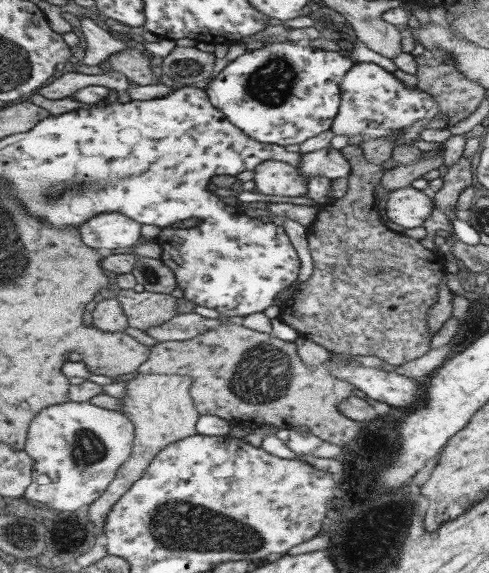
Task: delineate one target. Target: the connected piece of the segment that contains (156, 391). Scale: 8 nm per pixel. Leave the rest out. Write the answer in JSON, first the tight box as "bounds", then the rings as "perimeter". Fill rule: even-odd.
{"bounds":[90,371,200,542],"perimeter":[[[137,371],[135,377],[127,380],[126,396],[119,398],[122,402],[122,412],[136,426],[136,436],[133,451],[129,459],[118,469],[116,479],[107,488],[90,510],[90,516],[96,525],[100,542],[104,541],[104,523],[114,505],[132,488],[132,485],[144,476],[145,470],[155,459],[155,456],[168,445],[176,441],[197,435],[197,425],[200,421],[200,411],[191,394],[194,379],[183,374],[144,374]]]}

